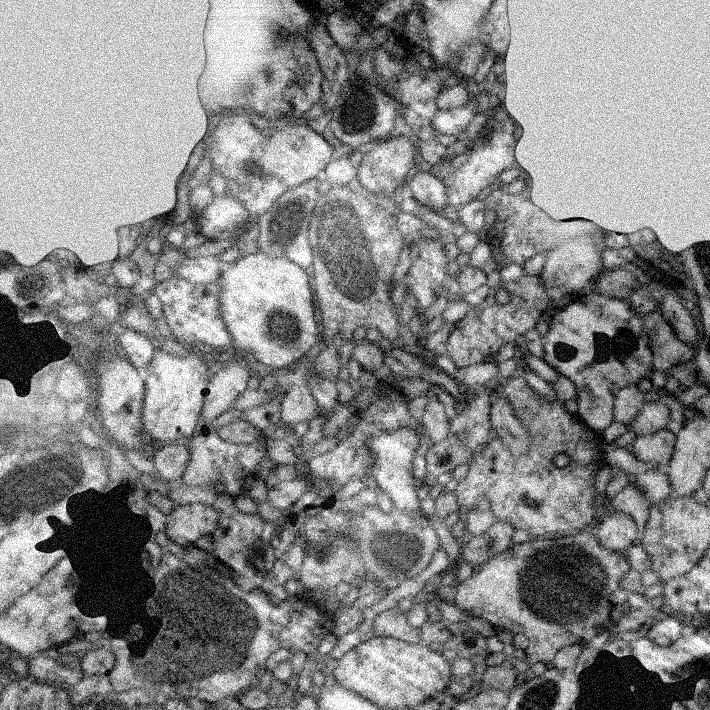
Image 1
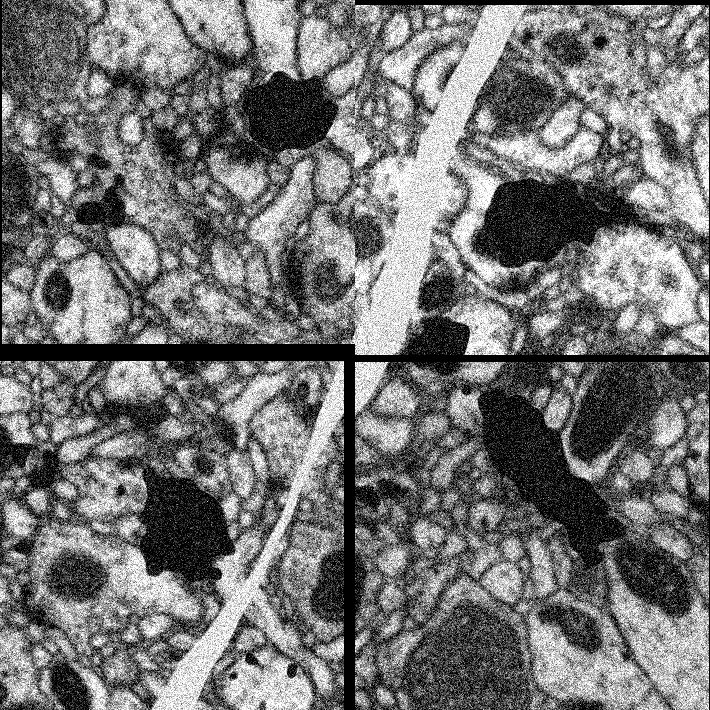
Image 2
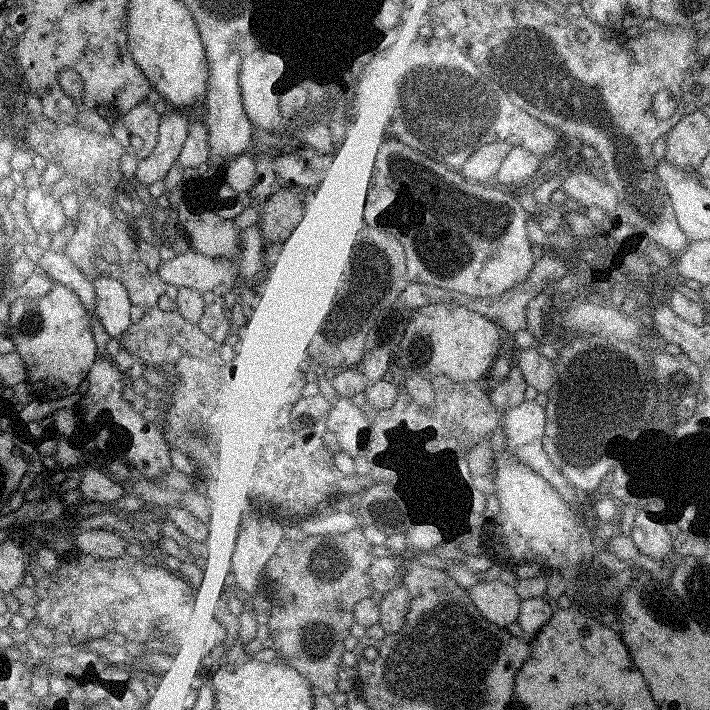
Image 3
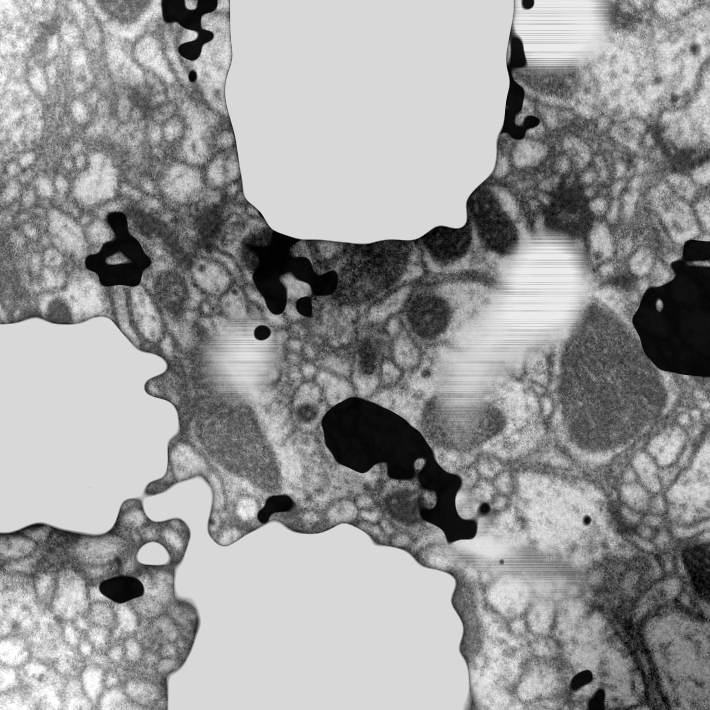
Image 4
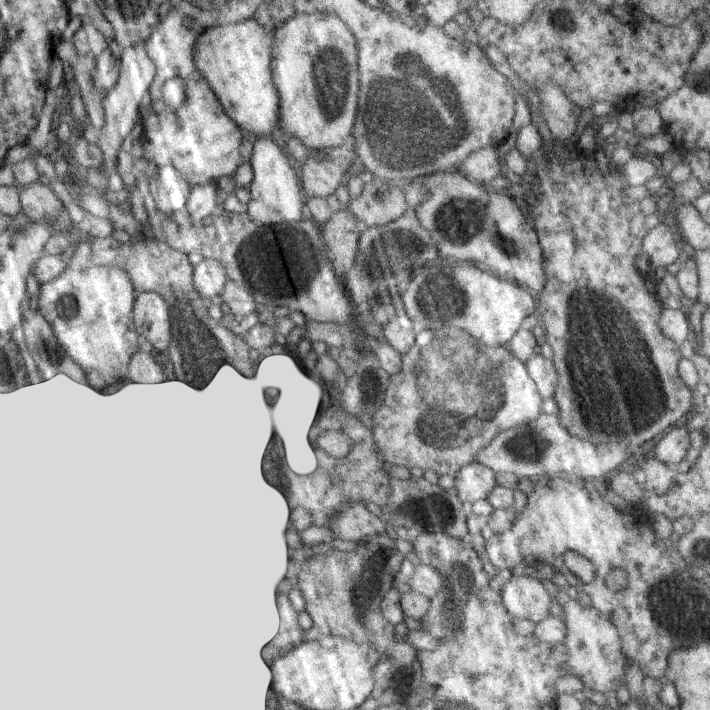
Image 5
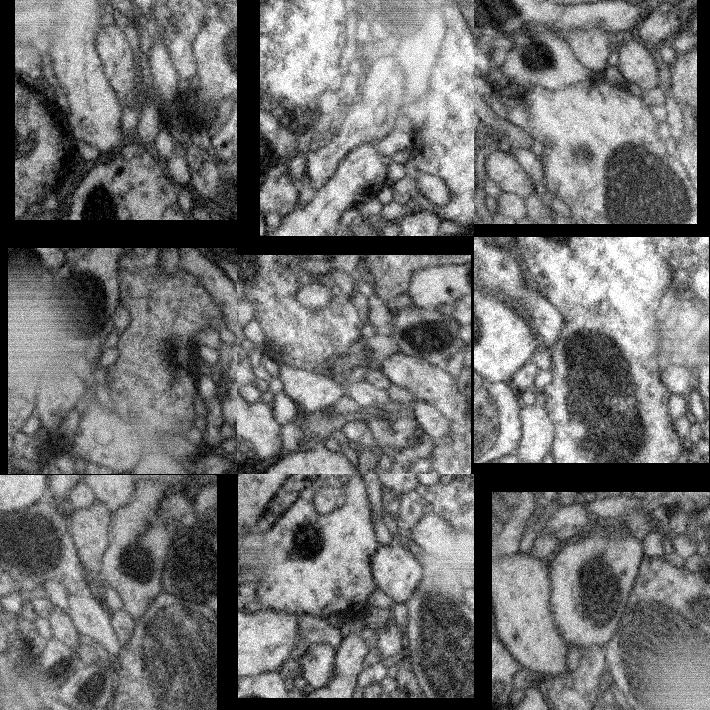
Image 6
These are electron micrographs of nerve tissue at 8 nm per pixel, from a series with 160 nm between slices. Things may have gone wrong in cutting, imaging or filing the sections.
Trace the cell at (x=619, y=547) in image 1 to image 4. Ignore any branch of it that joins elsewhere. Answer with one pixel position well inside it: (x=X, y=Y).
(x=71, y=599)

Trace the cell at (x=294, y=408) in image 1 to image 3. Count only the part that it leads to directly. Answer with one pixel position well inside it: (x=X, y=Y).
(x=346, y=419)

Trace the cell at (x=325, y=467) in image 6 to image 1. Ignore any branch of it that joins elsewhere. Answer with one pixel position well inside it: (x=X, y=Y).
(x=395, y=675)

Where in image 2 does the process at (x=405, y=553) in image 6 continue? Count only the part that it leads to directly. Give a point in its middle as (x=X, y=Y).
(x=136, y=250)

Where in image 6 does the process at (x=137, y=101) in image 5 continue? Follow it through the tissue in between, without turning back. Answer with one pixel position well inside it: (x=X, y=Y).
(x=418, y=55)

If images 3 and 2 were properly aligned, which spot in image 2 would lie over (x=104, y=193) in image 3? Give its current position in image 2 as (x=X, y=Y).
(x=141, y=148)

